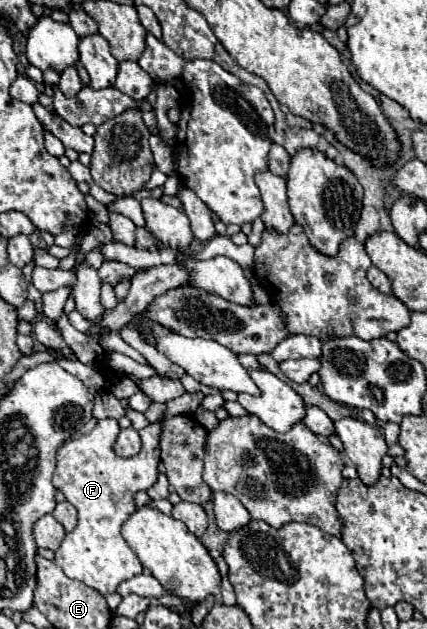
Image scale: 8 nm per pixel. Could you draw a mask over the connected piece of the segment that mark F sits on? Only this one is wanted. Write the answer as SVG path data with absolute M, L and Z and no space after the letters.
M115 418L99 420L97 426L71 442L65 442L57 450L57 468L53 476L53 486L61 490L79 512L79 522L73 532L65 534L59 550L55 552L55 564L73 580L87 584L89 588L111 594L115 588L137 574L143 566L137 554L121 536L121 526L137 510L135 494L149 490L157 482L159 466L159 434L161 424L149 424L141 430L143 448L139 456L121 458L115 454L115 440L119 436L119 424Z

